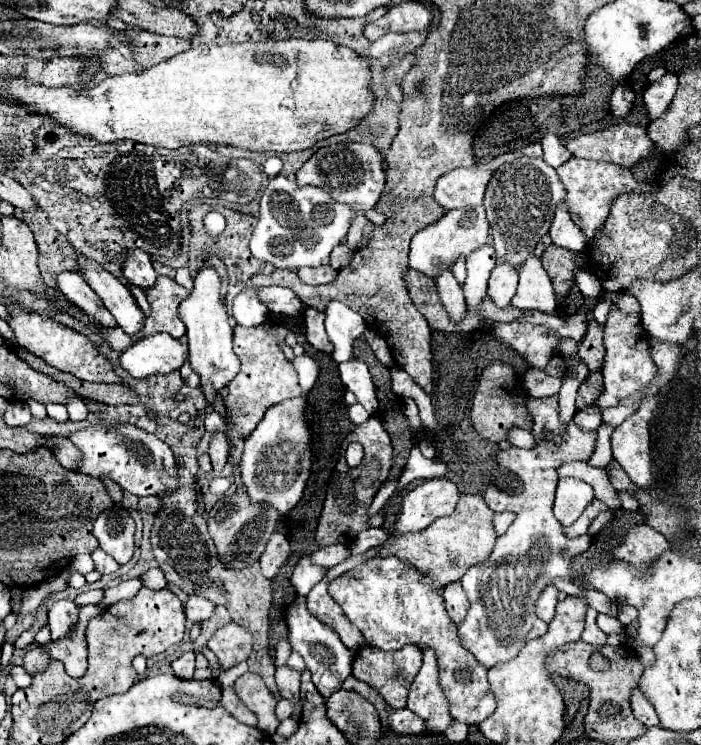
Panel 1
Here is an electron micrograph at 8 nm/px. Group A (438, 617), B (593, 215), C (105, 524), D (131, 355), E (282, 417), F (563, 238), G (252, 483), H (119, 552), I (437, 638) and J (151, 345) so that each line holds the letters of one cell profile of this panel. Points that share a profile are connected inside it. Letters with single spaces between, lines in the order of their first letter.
A I
B
C H
D J
E G
F

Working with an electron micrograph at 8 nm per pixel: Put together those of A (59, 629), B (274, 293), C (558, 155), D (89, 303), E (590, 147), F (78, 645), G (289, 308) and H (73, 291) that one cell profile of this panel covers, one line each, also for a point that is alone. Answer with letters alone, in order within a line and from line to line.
A
B G
C
D H
E
F

